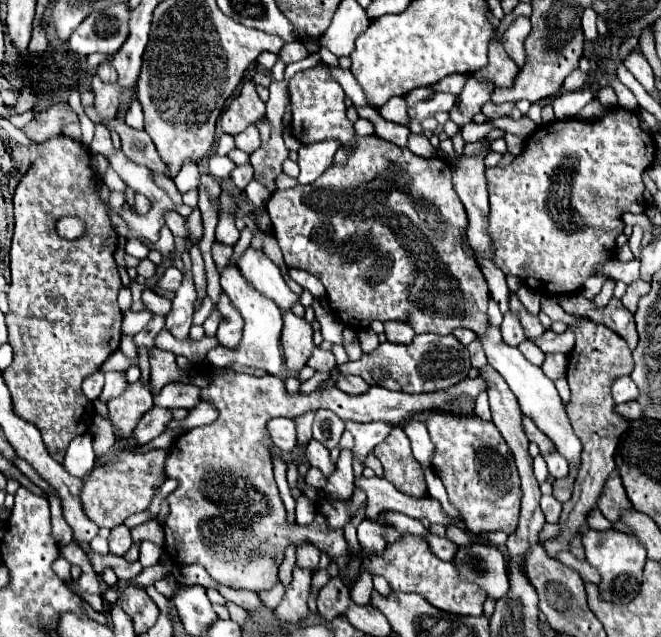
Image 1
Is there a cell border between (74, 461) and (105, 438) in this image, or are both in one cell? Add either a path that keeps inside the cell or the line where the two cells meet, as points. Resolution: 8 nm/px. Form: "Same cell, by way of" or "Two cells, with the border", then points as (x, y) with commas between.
Two cells, with the border (93, 436), (94, 451), (96, 454), (96, 459), (99, 462)

